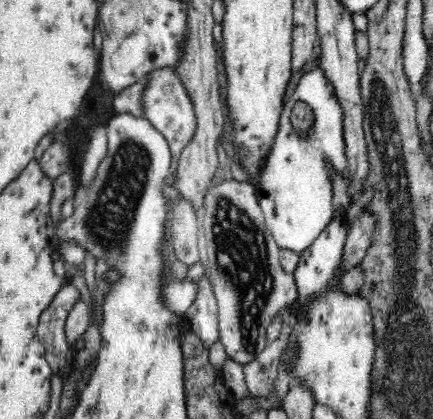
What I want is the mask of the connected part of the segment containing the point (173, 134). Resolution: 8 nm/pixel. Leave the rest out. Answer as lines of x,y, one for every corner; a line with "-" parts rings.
156,67
149,70
144,76
140,102
143,117
149,120
150,124
160,134
164,135
170,146
172,164
170,164
169,175
166,176
165,180
169,179
177,173
179,155
188,144
188,140
193,137
195,131
195,114
190,97
172,67

